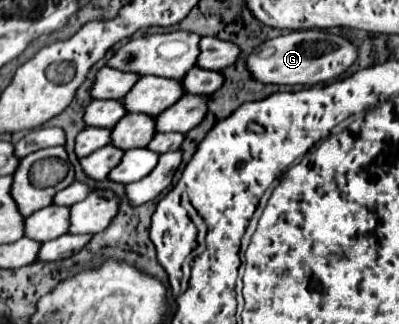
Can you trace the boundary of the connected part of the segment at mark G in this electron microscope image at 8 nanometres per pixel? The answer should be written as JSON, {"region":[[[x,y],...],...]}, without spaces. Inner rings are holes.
{"region":[[[293,30],[273,40],[261,42],[255,52],[245,60],[245,68],[253,80],[263,84],[303,84],[313,86],[319,82],[341,76],[357,58],[357,48],[343,36],[327,34],[325,30]]]}

